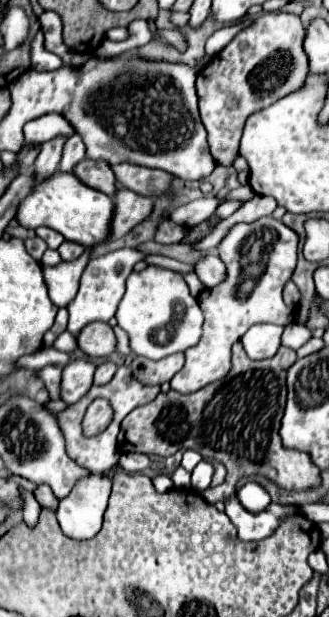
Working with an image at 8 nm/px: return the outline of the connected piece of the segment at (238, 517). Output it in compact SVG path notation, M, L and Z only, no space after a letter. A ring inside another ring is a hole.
M237 493L227 497L223 501L223 505L225 505L225 515L237 527L237 531L239 531L237 537L241 541L265 539L277 529L277 525L283 521L283 517L297 513L297 507L285 507L279 503L269 503L267 509L263 509L259 513L251 513L239 503Z

